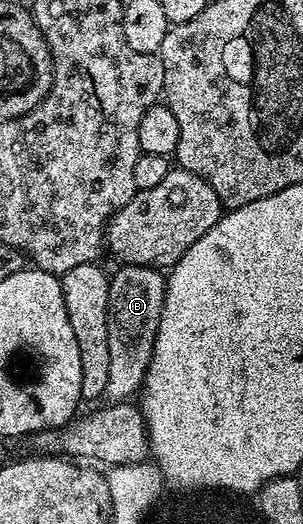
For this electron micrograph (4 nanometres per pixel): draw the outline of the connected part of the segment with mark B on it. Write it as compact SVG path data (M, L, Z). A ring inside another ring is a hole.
M123 263L118 273L110 276L108 290L108 386L105 399L110 402L126 402L139 391L146 380L146 371L152 358L156 330L164 306L166 276L157 267Z

